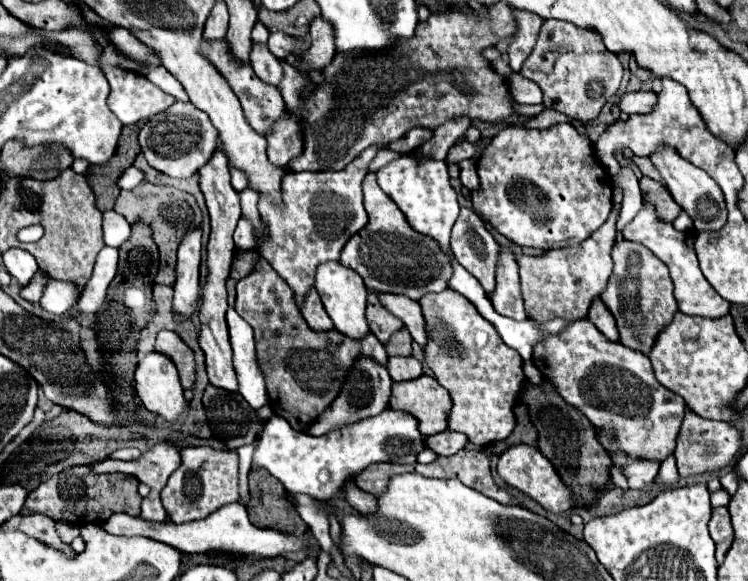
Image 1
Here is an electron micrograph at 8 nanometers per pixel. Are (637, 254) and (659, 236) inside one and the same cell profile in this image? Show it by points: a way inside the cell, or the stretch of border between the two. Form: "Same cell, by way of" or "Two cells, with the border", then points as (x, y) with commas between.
Two cells, with the border (625, 239), (644, 244), (647, 249), (650, 249), (669, 268), (674, 285), (673, 293), (676, 297), (679, 311)

